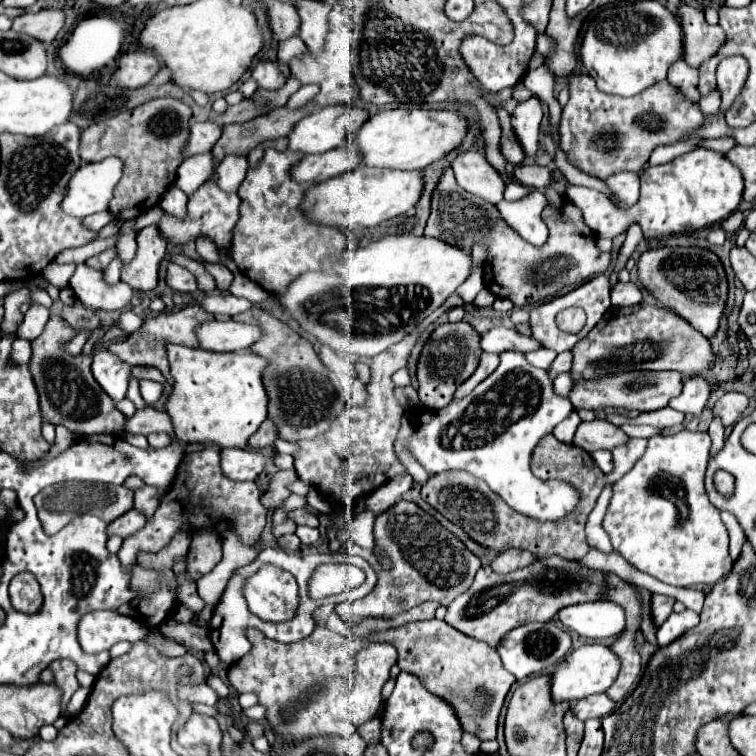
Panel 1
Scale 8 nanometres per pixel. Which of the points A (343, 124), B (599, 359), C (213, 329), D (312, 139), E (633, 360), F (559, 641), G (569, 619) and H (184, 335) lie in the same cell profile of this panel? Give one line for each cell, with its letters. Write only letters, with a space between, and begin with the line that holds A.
A D
B E
C
F
G
H

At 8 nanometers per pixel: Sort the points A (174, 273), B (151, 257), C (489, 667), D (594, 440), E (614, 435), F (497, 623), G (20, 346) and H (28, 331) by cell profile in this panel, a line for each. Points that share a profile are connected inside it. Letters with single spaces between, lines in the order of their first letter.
A
B
C
D E
F
G
H

